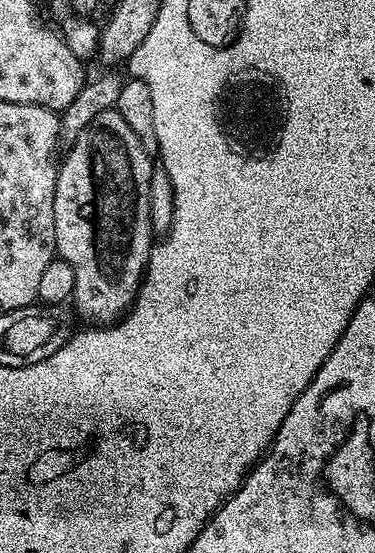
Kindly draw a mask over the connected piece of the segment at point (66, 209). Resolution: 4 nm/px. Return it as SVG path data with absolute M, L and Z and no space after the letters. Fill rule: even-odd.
M109 108L84 130L69 145L70 153L58 165L56 190L54 191L54 229L56 230L56 252L61 260L72 266L76 274L76 286L72 305L90 326L117 324L130 311L138 289L144 279L146 259L152 247L152 229L149 216L149 184L156 169L151 153L140 146L140 138L132 134L128 122Z

